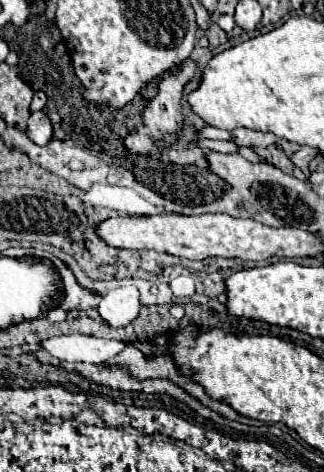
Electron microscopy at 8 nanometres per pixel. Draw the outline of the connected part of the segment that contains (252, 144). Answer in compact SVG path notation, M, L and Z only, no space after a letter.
M237 128L231 136L231 142L235 142L237 146L247 146L247 148L267 148L267 146L275 144L277 138L273 138L273 134L261 134L255 130Z

